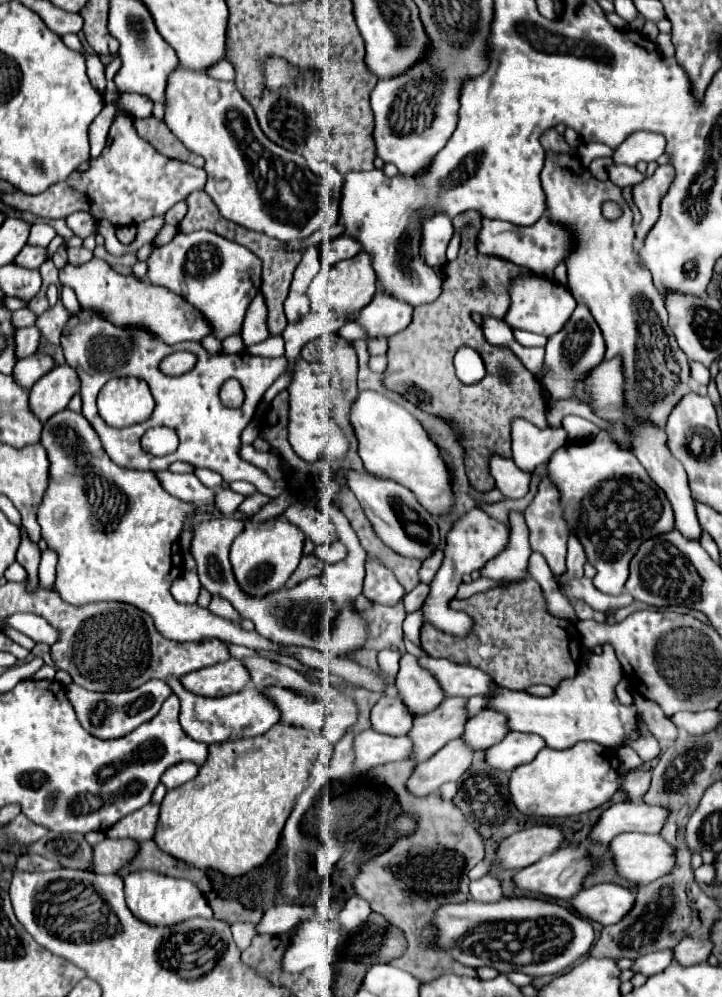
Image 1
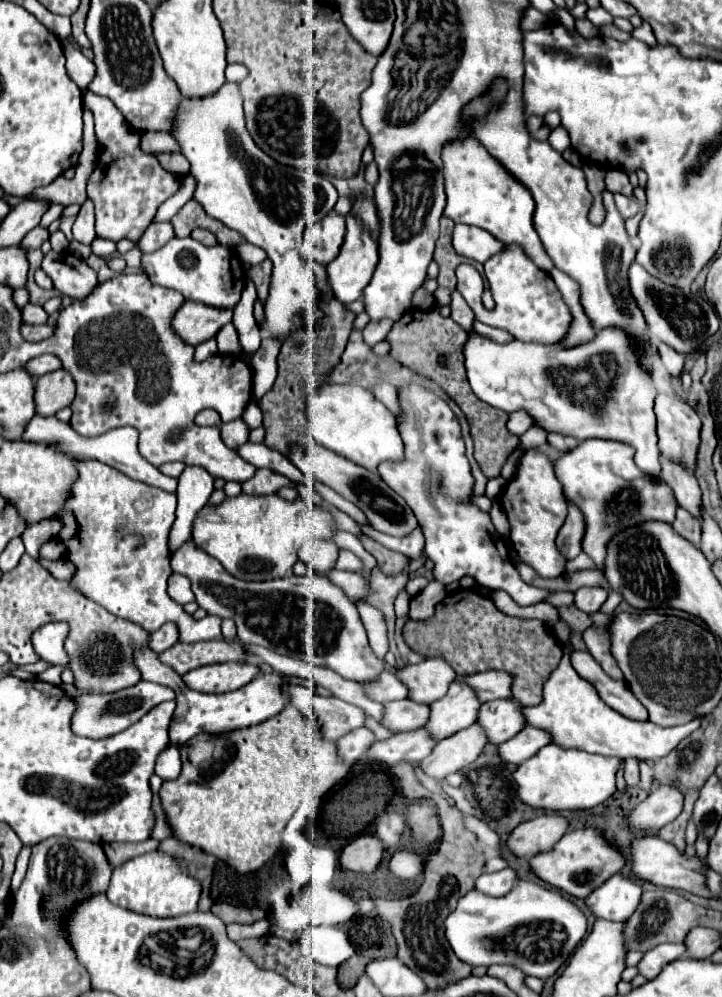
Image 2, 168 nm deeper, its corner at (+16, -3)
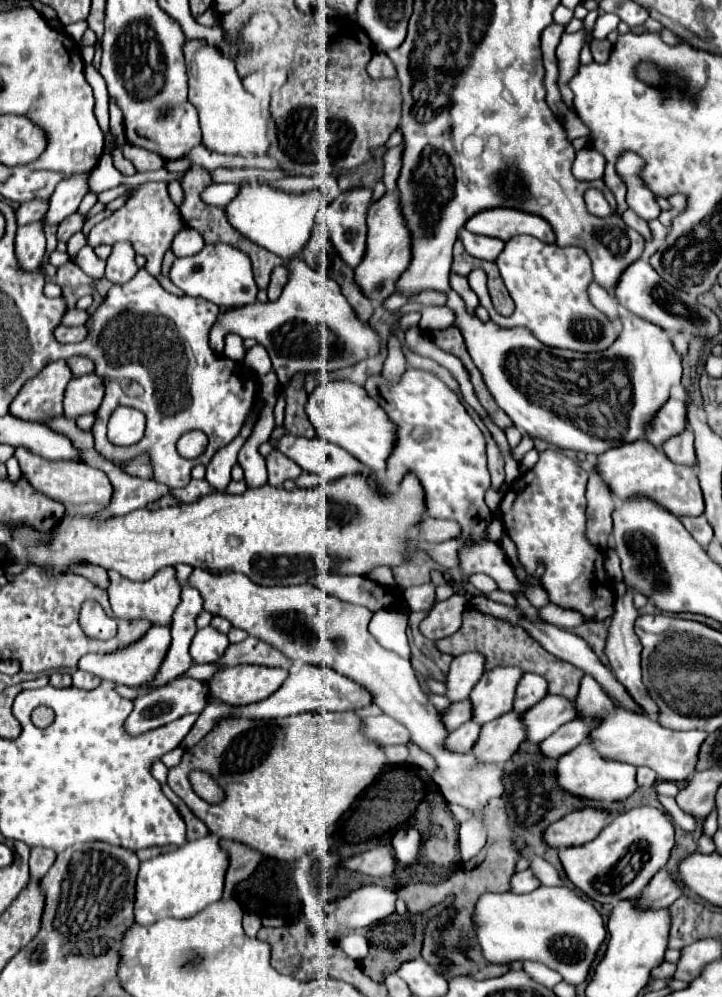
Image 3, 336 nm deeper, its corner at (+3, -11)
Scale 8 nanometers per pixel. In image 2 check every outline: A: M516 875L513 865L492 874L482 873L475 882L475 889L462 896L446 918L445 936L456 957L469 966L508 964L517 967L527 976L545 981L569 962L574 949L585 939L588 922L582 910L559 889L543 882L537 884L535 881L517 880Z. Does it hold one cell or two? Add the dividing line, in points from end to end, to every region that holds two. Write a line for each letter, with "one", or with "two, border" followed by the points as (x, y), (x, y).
A: two, border (517, 880), (509, 891), (499, 896), (487, 895), (475, 890)

